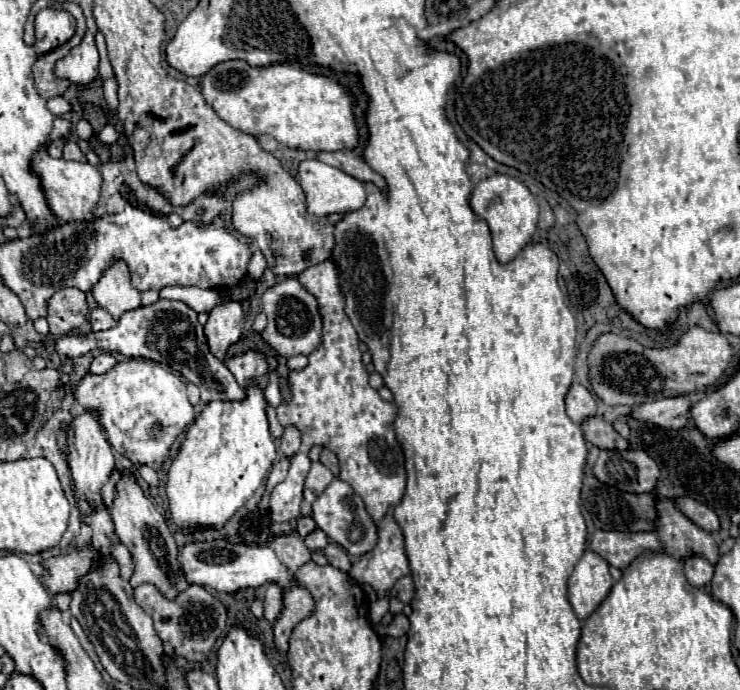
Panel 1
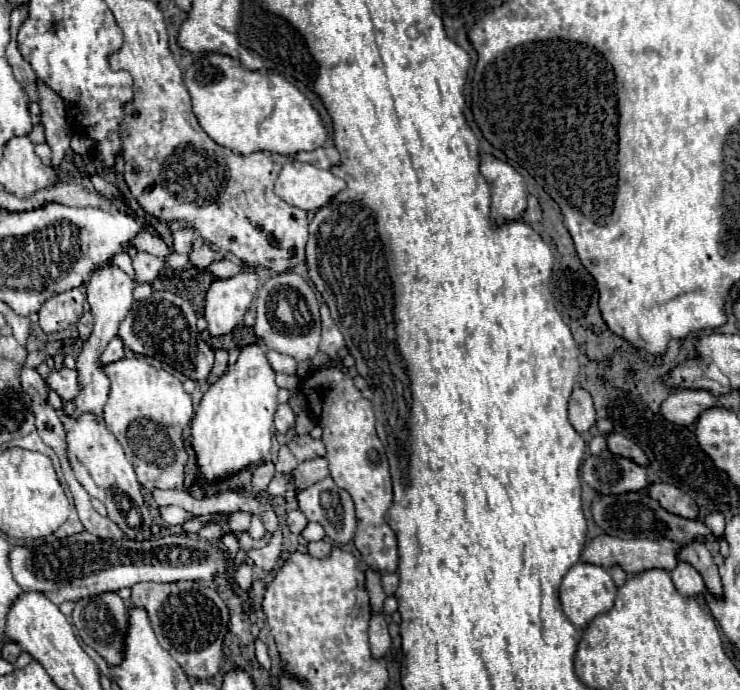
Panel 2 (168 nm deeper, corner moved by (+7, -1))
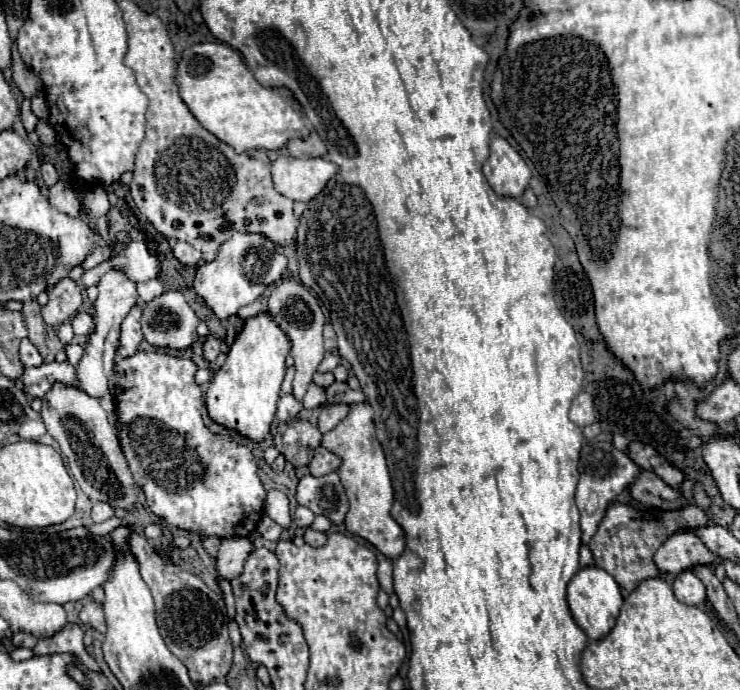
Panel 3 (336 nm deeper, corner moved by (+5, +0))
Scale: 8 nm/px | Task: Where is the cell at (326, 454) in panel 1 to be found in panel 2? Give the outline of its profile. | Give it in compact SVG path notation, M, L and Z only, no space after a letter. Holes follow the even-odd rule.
M278 435L280 445L288 445L292 455L296 457L298 463L306 461L306 459L314 459L314 457L324 457L326 455L326 447L320 439L312 439L310 435L294 435L292 439L286 439L284 435Z

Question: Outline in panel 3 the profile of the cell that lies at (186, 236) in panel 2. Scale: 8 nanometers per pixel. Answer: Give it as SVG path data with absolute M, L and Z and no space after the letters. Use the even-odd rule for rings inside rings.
M176 242L176 246L172 248L172 252L174 252L174 256L176 256L182 264L186 264L186 266L194 266L194 264L202 258L202 252L194 250L188 242Z

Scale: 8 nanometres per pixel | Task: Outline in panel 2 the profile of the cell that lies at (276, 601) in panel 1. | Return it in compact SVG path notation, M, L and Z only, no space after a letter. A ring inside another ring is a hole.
M278 529L274 535L272 535L272 541L268 545L264 545L262 549L252 549L248 551L248 557L258 565L262 567L264 571L272 571L276 561L278 561L278 555L282 551L282 531Z

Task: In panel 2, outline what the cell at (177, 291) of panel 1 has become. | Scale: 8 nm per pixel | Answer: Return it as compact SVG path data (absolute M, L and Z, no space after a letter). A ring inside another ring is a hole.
M116 253L112 259L108 259L104 265L116 265L120 267L124 273L128 273L130 277L134 277L134 269L132 269L132 261L128 253Z

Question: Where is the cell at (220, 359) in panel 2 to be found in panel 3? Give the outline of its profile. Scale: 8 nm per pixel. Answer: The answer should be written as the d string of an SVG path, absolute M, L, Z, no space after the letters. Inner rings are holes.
M208 336L204 342L204 358L208 362L216 362L218 354L220 354L220 342L214 336Z

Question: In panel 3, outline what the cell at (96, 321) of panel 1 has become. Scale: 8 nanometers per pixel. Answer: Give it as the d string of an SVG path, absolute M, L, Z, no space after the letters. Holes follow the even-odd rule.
M78 312L72 318L72 328L74 328L76 336L88 336L90 330L94 328L94 320L92 320L90 312Z

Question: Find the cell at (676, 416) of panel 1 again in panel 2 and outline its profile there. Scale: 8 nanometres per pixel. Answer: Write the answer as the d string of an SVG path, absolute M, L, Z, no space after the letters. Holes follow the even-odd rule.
M678 389L660 407L660 413L670 423L690 425L700 413L716 407L716 397L706 389Z

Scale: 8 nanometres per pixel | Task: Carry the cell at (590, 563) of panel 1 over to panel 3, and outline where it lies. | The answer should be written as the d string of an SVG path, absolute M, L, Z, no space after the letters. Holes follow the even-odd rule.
M598 566L580 568L568 584L568 606L570 606L570 612L576 620L576 624L586 632L586 636L590 640L598 640L598 638L606 636L616 624L616 618L618 618L618 612L622 606L620 586L606 570L602 570Z

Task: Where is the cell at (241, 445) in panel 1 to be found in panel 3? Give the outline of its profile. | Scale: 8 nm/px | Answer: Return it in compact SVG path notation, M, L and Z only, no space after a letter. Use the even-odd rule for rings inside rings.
M266 312L246 320L236 342L230 346L224 366L210 380L206 392L210 420L228 430L236 430L240 436L246 436L252 442L264 442L270 436L270 426L274 422L288 352L290 340Z

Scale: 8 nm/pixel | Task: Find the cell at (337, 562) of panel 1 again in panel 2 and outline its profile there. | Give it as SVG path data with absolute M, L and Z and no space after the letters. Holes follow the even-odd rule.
M326 539L310 541L310 543L308 543L308 553L310 553L310 555L314 555L314 557L318 557L318 559L322 559L322 557L330 555L330 551L332 551L332 543L330 543L330 541L326 541Z

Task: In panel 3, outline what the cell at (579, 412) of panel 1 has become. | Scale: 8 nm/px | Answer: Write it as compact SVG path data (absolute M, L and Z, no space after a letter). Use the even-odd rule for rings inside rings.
M580 392L574 402L572 402L572 408L570 408L570 420L584 428L588 424L592 424L596 420L596 408L594 408L594 400L588 392Z

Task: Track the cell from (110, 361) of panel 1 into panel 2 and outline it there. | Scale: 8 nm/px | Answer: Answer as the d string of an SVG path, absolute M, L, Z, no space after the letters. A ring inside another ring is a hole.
M114 337L114 339L108 343L108 347L104 349L100 361L102 361L104 365L108 365L108 363L118 361L118 359L122 359L122 357L126 357L126 347L124 347L124 343L122 343L120 337Z

